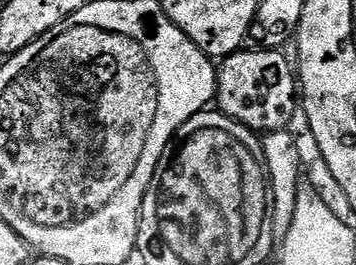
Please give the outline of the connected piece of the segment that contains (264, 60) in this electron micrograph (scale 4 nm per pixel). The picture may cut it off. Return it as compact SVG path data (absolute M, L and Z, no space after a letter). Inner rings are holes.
M244 48L218 63L215 76L218 113L260 135L287 130L297 107L297 74L293 62L278 49Z

